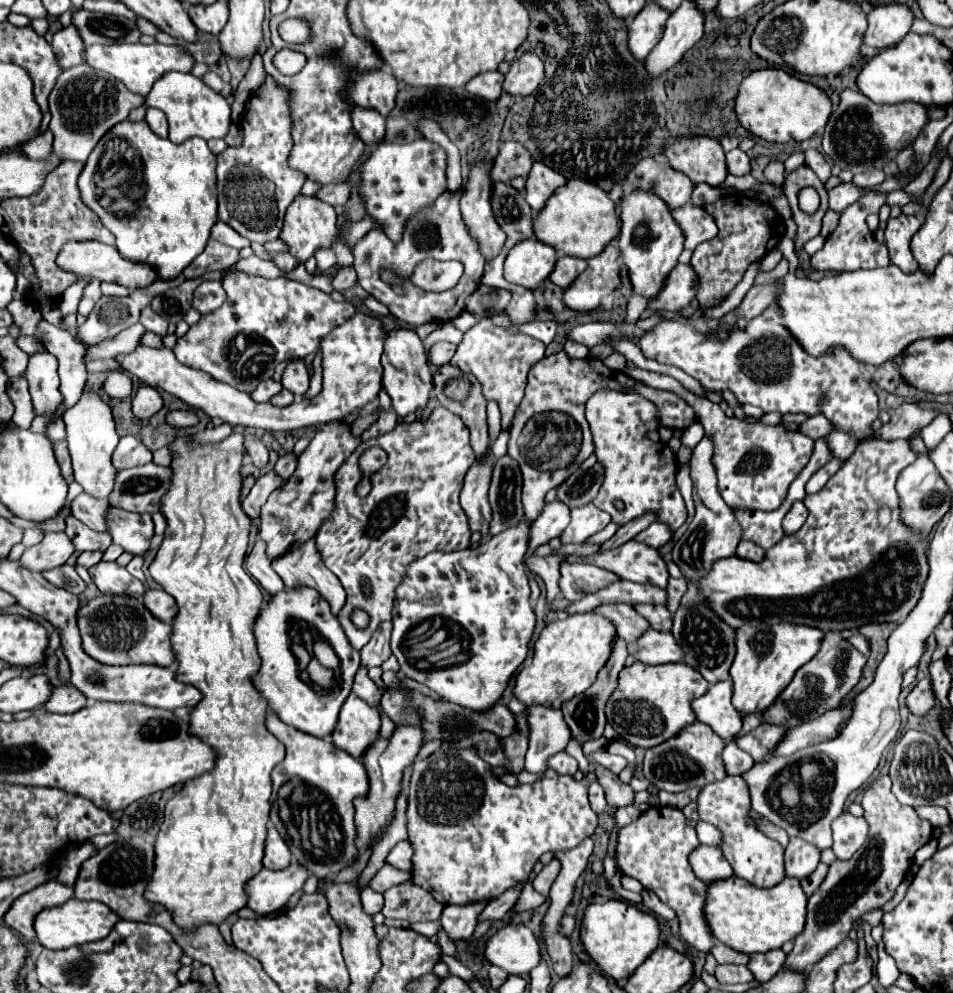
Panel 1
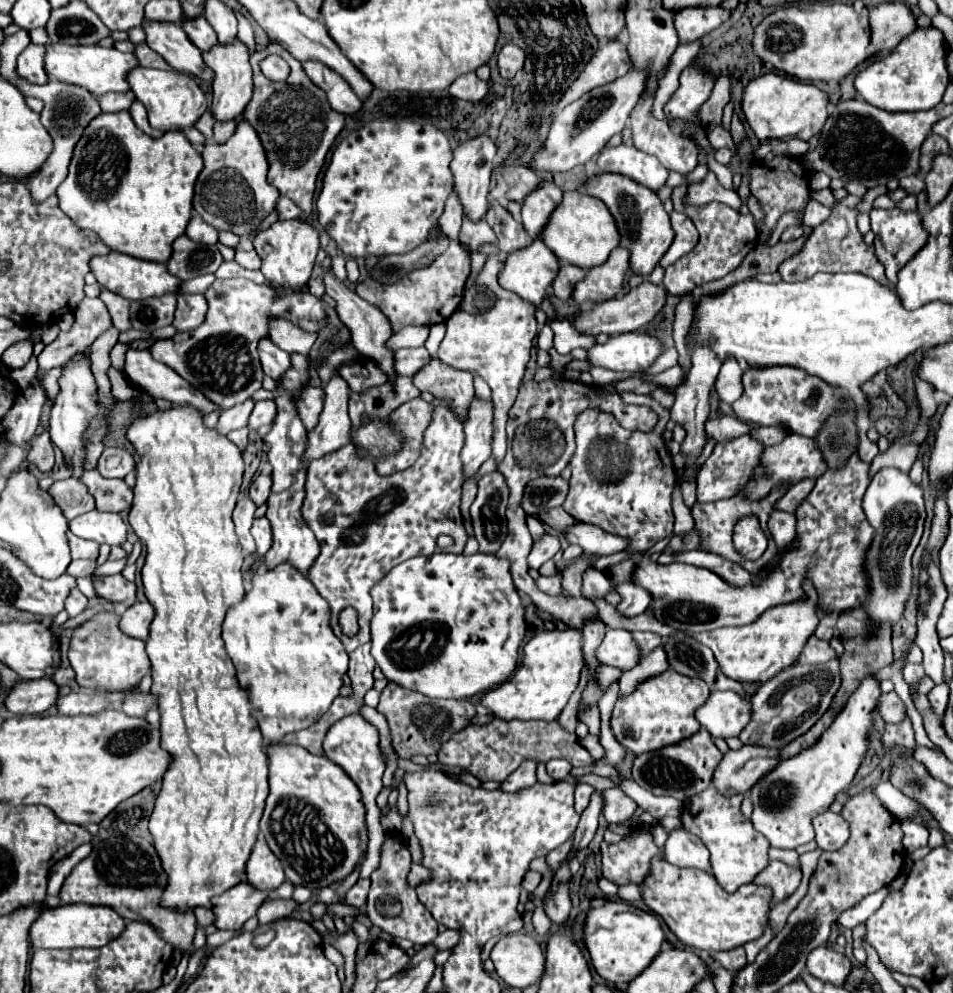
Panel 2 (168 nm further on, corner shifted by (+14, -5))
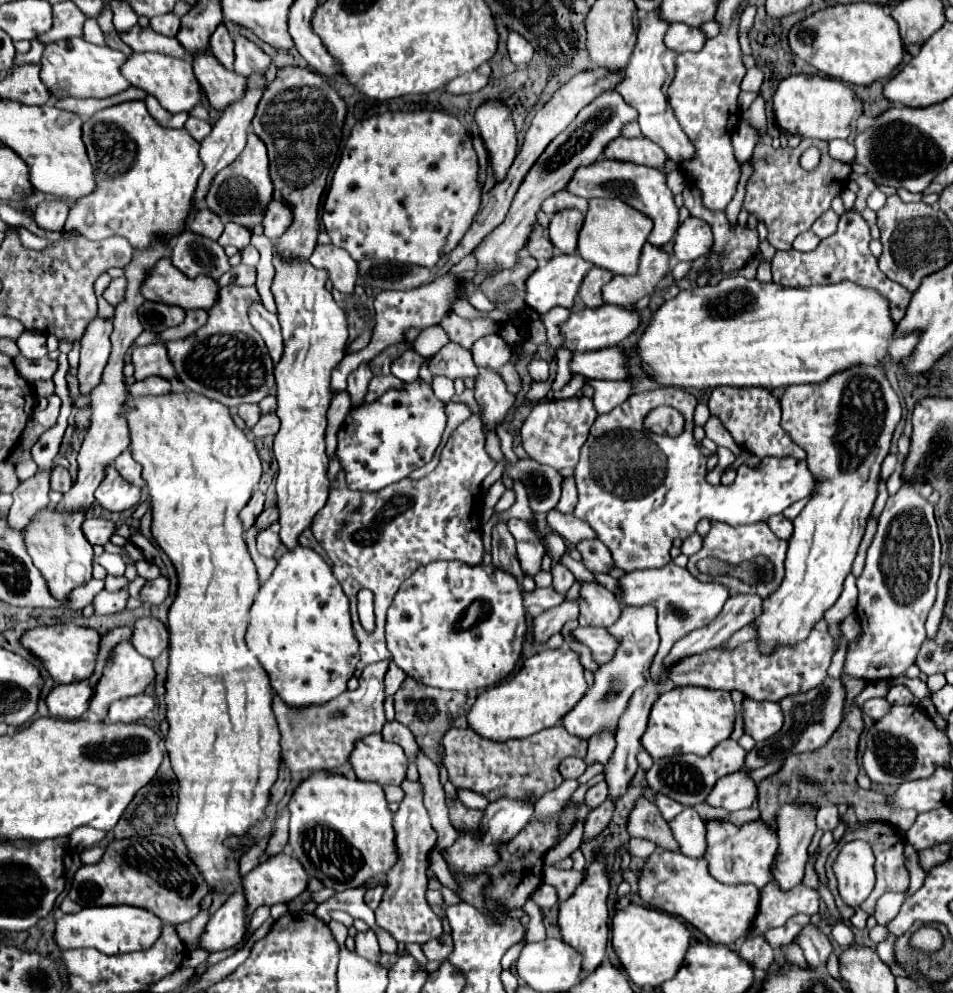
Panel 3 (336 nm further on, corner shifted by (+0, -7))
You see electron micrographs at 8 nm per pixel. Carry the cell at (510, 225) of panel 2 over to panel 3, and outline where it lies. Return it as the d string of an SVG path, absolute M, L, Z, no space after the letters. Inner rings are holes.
M536 225L536 233L532 233L532 237L528 241L528 251L540 263L548 261L554 255L554 245L548 239L548 233L542 225Z

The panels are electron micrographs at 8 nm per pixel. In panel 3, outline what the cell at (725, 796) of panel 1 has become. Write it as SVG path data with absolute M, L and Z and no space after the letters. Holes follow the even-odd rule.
M708 821L706 823L706 853L704 859L710 865L712 877L716 877L722 883L738 885L738 883L752 883L758 889L762 889L766 883L770 883L770 865L774 861L776 849L778 849L778 837L768 825L762 825L762 821L750 821L742 827L734 823L718 823Z

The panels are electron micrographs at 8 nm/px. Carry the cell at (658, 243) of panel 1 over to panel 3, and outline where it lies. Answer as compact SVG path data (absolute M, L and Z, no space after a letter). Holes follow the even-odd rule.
M600 159L600 161L594 161L592 165L578 167L566 189L572 195L584 197L584 199L616 197L616 199L628 203L630 207L642 211L644 215L648 215L654 221L654 229L652 229L648 239L656 247L662 247L674 239L674 233L678 229L678 207L674 205L672 191L666 187L666 175L660 173L660 169L630 163L630 161Z

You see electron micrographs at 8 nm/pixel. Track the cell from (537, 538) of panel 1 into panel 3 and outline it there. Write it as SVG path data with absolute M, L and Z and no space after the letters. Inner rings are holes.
M556 563L556 565L552 567L552 575L554 575L552 587L554 587L558 593L562 593L562 595L566 595L568 589L572 587L572 583L576 581L574 575L572 575L564 565L560 565L560 563Z

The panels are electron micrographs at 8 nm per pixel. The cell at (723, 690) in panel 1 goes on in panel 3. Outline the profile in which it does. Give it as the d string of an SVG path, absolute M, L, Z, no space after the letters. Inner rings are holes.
M744 699L740 709L744 709L746 733L752 735L756 741L770 739L784 725L784 715L778 703L770 703L770 701L756 703L756 701Z

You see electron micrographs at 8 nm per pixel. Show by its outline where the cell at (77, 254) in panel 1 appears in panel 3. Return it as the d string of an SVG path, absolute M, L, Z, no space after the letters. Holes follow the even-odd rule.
M164 259L152 267L148 281L144 281L144 297L154 299L186 299L186 301L162 301L166 305L178 305L182 309L210 309L218 301L218 281L212 277L184 277L170 259Z

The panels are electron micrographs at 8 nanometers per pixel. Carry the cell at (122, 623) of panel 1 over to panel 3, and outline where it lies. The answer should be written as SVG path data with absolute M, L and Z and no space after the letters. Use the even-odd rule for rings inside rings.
M122 641L116 649L112 659L108 661L108 665L104 667L104 675L96 685L94 697L90 701L90 711L100 719L106 721L108 719L108 707L116 701L116 699L126 699L132 695L140 695L144 693L144 689L154 681L154 667L152 661L148 661L146 657L142 657L140 653L136 653L136 649L132 647L130 641Z

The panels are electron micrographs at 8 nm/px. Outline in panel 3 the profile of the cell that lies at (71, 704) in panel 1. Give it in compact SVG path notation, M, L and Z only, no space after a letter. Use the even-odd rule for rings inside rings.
M142 693L142 695L134 695L134 697L112 703L108 711L108 719L112 723L136 723L146 719L146 715L154 709L156 709L154 697Z

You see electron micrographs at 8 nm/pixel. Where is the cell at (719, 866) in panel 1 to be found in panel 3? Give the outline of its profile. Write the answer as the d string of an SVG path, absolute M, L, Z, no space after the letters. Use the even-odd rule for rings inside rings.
M686 807L682 813L678 813L670 821L670 829L674 839L680 843L680 853L688 857L704 857L704 849L708 847L706 823L692 807Z

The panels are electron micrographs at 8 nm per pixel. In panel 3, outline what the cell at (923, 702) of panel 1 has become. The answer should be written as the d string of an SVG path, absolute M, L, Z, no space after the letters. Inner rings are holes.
M874 697L874 699L868 699L864 703L864 715L872 717L876 721L876 719L884 717L884 713L888 713L888 707L890 707L890 703L886 699L876 699Z

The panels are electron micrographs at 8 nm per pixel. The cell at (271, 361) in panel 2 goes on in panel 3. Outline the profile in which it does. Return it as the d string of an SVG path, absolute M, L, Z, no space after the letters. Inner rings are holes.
M254 303L248 315L250 315L250 323L254 325L254 329L262 335L272 361L278 363L282 357L284 345L282 345L282 333L280 333L280 323L278 323L276 313L270 313L262 303Z

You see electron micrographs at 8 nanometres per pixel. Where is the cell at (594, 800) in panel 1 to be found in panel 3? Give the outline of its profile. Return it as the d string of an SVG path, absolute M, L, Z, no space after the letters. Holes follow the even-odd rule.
M602 781L602 783L598 783L598 785L592 785L592 787L586 791L586 805L588 805L590 809L594 809L594 807L598 807L606 797L608 797L608 785L606 785L606 781Z

